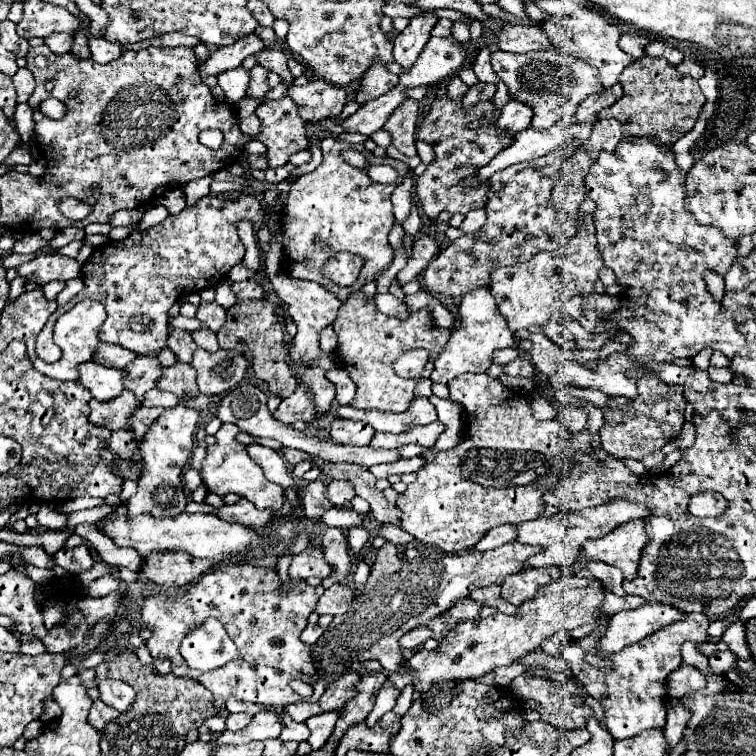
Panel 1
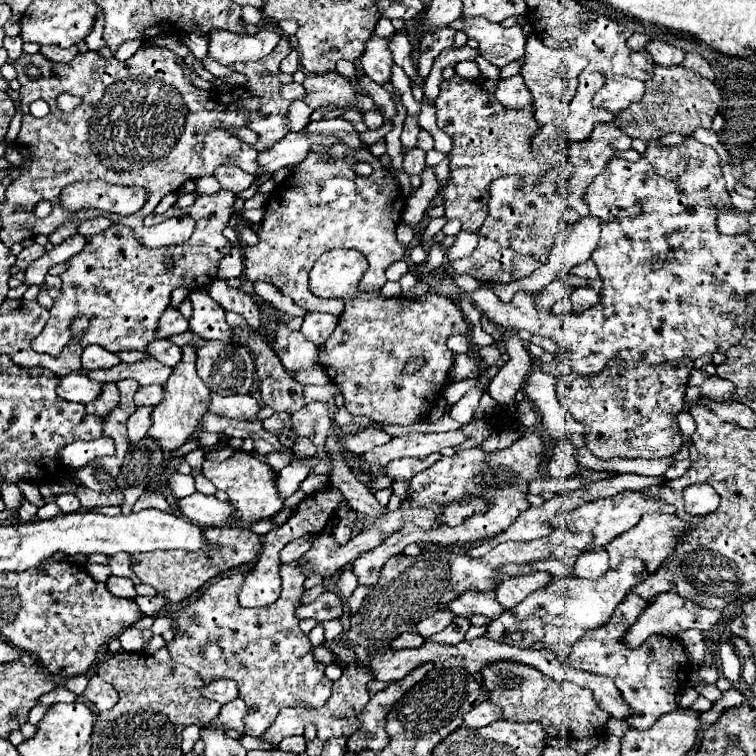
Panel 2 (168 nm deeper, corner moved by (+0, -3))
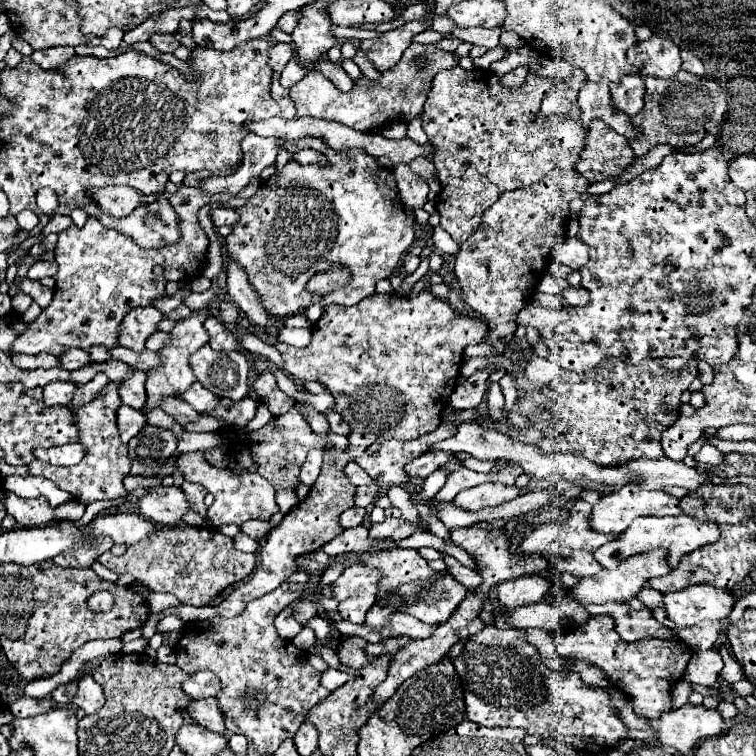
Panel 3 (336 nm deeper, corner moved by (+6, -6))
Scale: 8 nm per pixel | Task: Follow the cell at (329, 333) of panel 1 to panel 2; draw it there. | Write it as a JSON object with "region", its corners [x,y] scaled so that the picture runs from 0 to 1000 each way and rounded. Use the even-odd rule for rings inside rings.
{"region":[[[407,414],[402,419],[397,440],[402,440],[418,459],[429,456],[429,451],[439,443],[442,433],[447,427],[447,419],[434,414]]]}

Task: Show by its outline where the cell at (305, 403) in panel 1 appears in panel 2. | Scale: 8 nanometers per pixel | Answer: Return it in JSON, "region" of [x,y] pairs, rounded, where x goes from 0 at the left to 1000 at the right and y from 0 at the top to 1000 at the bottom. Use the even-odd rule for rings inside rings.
{"region":[[[362,546],[360,552],[354,552],[349,560],[349,567],[354,570],[354,573],[362,573],[362,575],[370,575],[373,570],[384,570],[384,549],[378,549],[378,546]]]}

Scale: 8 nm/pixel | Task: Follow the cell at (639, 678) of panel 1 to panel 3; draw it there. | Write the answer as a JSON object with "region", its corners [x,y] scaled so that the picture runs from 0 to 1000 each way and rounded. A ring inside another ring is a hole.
{"region":[[[783,815],[770,828],[750,831],[749,839],[745,839],[746,831],[741,831],[730,839],[730,844],[733,851],[735,849],[734,853],[741,854],[741,861],[735,854],[741,868],[757,873],[772,873],[799,886],[807,905],[815,913],[820,913],[828,923],[833,923],[833,931],[844,947],[870,950],[876,942],[884,942],[889,937],[886,910],[902,897],[902,889],[906,888],[917,861],[899,845],[884,849],[870,844],[849,844],[841,849],[825,849],[815,839],[812,829],[810,816]]]}

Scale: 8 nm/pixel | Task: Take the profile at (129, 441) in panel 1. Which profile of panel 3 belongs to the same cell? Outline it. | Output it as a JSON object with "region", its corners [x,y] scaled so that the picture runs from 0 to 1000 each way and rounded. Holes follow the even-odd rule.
{"region":[[[98,585],[74,593],[48,593],[45,603],[71,616],[98,616],[114,603],[114,593],[106,585]]]}

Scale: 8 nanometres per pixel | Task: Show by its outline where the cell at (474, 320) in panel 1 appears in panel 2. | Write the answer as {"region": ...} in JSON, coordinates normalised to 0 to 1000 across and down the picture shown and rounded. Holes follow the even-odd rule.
{"region":[[[622,467],[601,470],[601,485],[595,491],[595,501],[598,504],[611,504],[611,501],[630,499],[635,493],[632,483],[635,483],[635,478],[630,478]]]}

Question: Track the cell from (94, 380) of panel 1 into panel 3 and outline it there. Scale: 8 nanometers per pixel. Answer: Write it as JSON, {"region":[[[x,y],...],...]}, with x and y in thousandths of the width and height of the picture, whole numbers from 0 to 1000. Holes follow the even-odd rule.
{"region":[[[66,505],[58,511],[58,532],[63,537],[87,537],[98,524],[101,508],[95,505]]]}

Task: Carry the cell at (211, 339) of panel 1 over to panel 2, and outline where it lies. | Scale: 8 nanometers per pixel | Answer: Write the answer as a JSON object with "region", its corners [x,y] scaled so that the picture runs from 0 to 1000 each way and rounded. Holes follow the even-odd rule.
{"region":[[[247,437],[241,442],[229,443],[228,446],[224,446],[224,450],[228,454],[235,456],[237,459],[242,459],[247,455],[259,456],[259,459],[265,459],[265,456],[270,456],[270,454],[272,454],[270,448],[259,446],[259,442],[254,440],[254,438],[251,437]]]}

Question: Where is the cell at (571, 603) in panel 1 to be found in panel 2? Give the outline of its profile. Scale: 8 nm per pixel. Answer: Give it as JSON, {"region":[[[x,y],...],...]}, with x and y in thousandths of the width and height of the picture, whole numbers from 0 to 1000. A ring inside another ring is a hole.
{"region":[[[836,737],[836,739],[825,739],[815,753],[807,753],[804,758],[799,758],[799,763],[791,763],[791,766],[746,763],[746,766],[730,769],[725,776],[720,776],[720,779],[704,784],[701,790],[696,790],[688,800],[680,803],[680,808],[667,808],[664,816],[653,819],[646,827],[643,843],[653,845],[653,848],[661,848],[672,837],[693,835],[696,837],[693,845],[690,848],[677,848],[677,853],[704,856],[704,851],[717,845],[722,824],[730,824],[730,827],[738,827],[738,829],[767,829],[767,832],[796,829],[810,816],[810,808],[815,806],[815,800],[820,795],[825,795],[831,782],[839,774],[844,774],[847,769],[852,769],[857,761],[860,758],[852,750],[852,742]]]}

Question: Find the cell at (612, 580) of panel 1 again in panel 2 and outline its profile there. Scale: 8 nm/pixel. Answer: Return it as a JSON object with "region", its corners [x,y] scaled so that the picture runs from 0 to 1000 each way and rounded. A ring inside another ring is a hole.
{"region":[[[780,721],[775,729],[765,734],[765,747],[759,750],[759,761],[775,763],[775,766],[791,766],[804,755],[804,734],[799,724],[788,726],[788,721]]]}

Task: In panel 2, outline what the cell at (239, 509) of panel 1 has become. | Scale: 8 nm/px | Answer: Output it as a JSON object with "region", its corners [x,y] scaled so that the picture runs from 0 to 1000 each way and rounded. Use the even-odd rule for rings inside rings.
{"region":[[[257,652],[251,657],[235,660],[235,676],[265,697],[278,697],[278,694],[291,697],[310,689],[307,668],[288,663],[283,655]]]}

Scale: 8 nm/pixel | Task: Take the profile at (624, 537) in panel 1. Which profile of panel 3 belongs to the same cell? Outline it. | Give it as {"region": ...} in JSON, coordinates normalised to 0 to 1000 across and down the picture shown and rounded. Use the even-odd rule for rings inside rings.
{"region":[[[899,680],[894,685],[860,685],[860,683],[849,683],[849,685],[841,685],[833,693],[833,698],[828,698],[815,714],[807,714],[799,722],[794,722],[786,730],[786,738],[796,746],[796,751],[810,754],[823,741],[828,741],[828,738],[833,738],[839,733],[849,733],[854,728],[876,725],[876,728],[884,730],[881,746],[886,746],[892,751],[897,746],[897,741],[907,730],[915,730],[915,728],[921,728],[926,722],[934,722],[934,720],[942,720],[947,714],[950,714],[950,696],[942,688],[918,688],[918,685],[907,683],[907,680]]]}

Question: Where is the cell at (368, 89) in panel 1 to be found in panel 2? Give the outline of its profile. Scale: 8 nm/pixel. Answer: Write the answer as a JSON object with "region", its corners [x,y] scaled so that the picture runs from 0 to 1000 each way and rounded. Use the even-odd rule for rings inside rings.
{"region":[[[489,49],[484,54],[481,73],[476,75],[476,86],[481,91],[481,99],[487,99],[492,107],[508,112],[516,107],[516,89],[521,86],[519,81],[519,67],[513,62],[516,49]]]}

